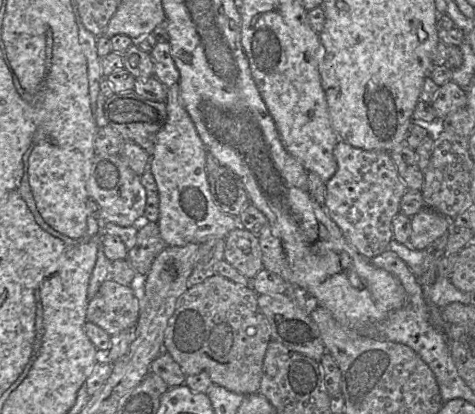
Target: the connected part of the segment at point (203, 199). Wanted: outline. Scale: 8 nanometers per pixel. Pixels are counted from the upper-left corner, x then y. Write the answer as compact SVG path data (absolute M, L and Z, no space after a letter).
M179 83L168 88L167 120L156 136L150 167L159 196L160 236L167 247L203 244L211 238L226 238L239 227L238 217L223 213L213 200L206 172L206 148L180 98Z

